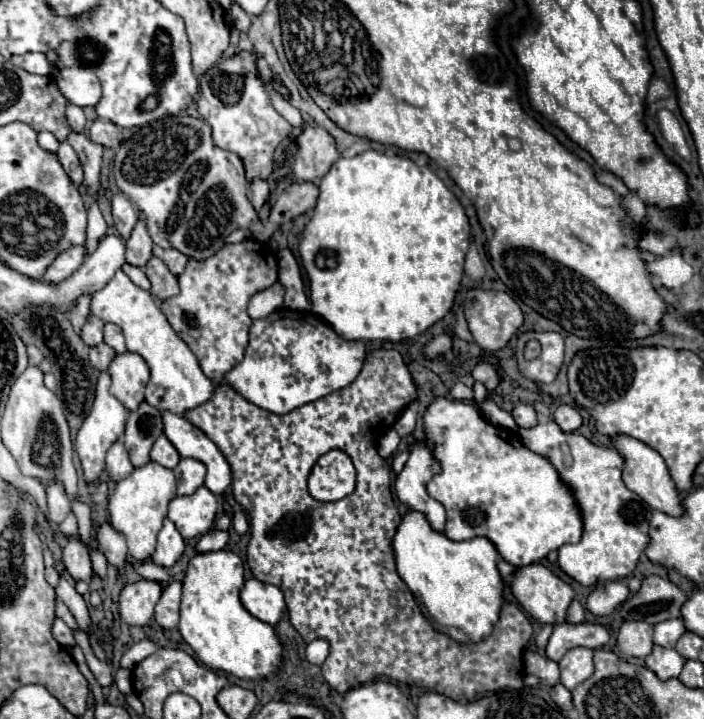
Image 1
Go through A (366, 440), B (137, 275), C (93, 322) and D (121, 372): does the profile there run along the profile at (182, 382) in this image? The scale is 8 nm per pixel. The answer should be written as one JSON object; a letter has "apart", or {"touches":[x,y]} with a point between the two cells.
{"A":{"touches":[204,402]},"B":{"touches":[134,282]},"C":{"touches":[98,317]},"D":{"touches":[147,366]}}

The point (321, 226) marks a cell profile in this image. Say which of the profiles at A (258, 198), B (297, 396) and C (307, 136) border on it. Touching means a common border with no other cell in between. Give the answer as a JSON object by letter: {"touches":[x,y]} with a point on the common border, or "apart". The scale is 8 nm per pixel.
{"A":"apart","B":{"touches":[335,330]},"C":{"touches":[327,171]}}

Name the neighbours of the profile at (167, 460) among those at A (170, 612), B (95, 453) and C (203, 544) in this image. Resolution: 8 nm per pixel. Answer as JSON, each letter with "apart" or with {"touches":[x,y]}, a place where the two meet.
{"A":"apart","B":"apart","C":"apart"}

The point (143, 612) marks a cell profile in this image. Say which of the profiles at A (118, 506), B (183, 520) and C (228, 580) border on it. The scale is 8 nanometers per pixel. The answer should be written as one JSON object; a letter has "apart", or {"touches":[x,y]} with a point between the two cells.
{"A":"apart","B":"apart","C":"apart"}

